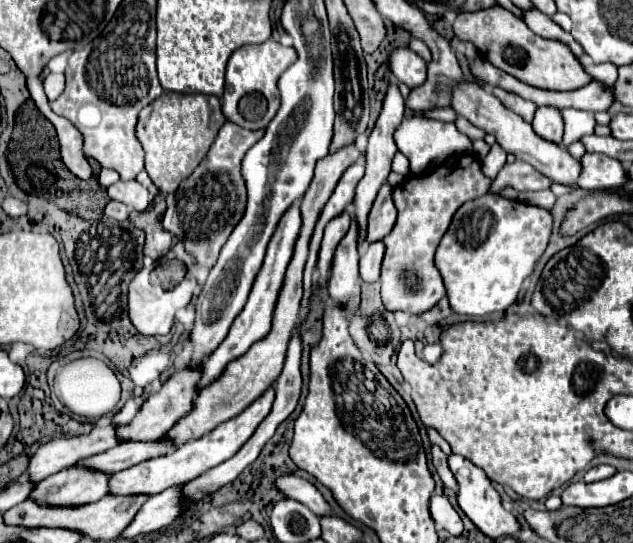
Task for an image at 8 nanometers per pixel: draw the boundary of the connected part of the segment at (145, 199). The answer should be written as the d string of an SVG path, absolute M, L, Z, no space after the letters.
M119 180L107 188L109 198L127 204L131 210L145 210L149 206L149 190L137 180Z

